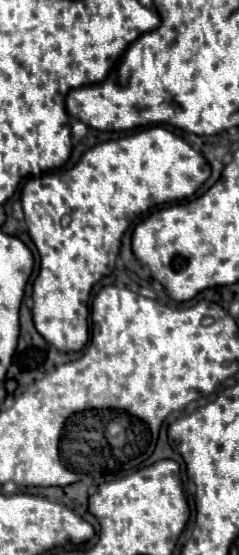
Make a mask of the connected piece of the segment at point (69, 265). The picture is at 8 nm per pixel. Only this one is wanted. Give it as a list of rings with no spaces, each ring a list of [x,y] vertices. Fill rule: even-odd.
[[[150,126],[140,132],[132,132],[128,136],[102,142],[90,148],[86,154],[82,154],[80,162],[70,170],[48,172],[34,180],[30,178],[24,184],[20,196],[24,222],[40,254],[40,272],[34,280],[34,292],[32,292],[34,300],[32,320],[36,330],[44,336],[44,340],[50,346],[58,348],[60,352],[78,352],[88,342],[90,290],[98,280],[102,280],[114,270],[122,234],[130,226],[132,218],[140,216],[150,208],[190,198],[208,180],[208,176],[210,176],[210,166],[202,154],[198,154],[180,136],[166,130],[164,126]],[[64,214],[72,216],[72,222],[66,228],[60,224],[60,218]]]

